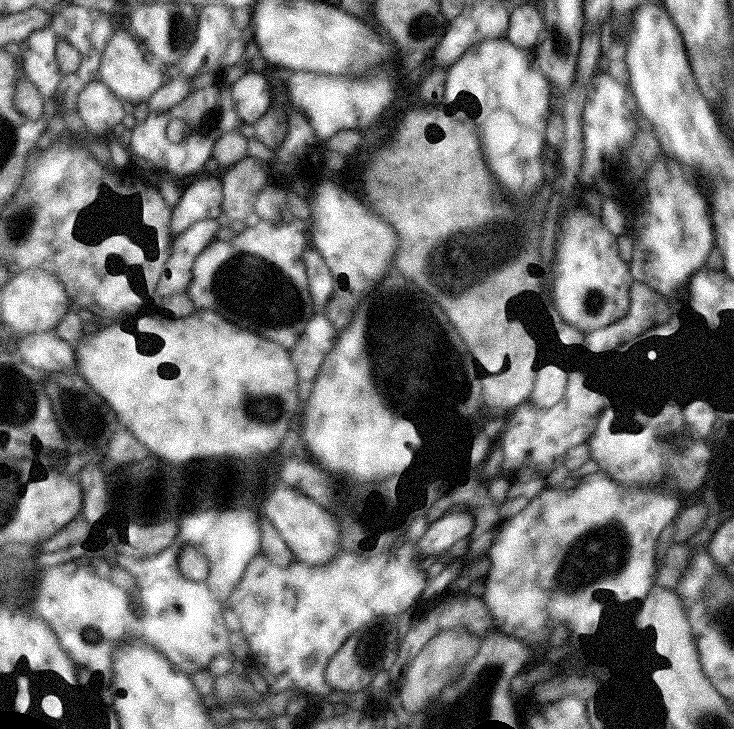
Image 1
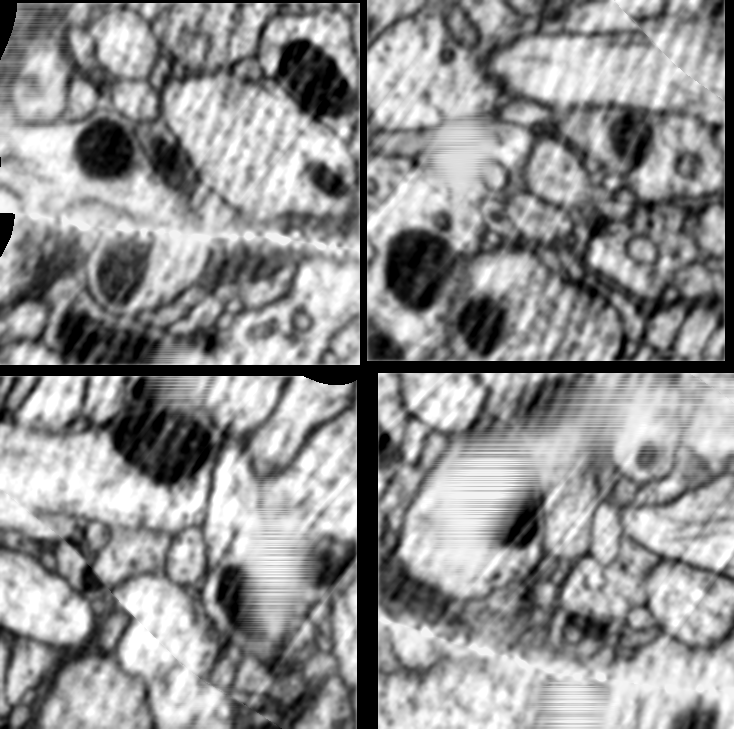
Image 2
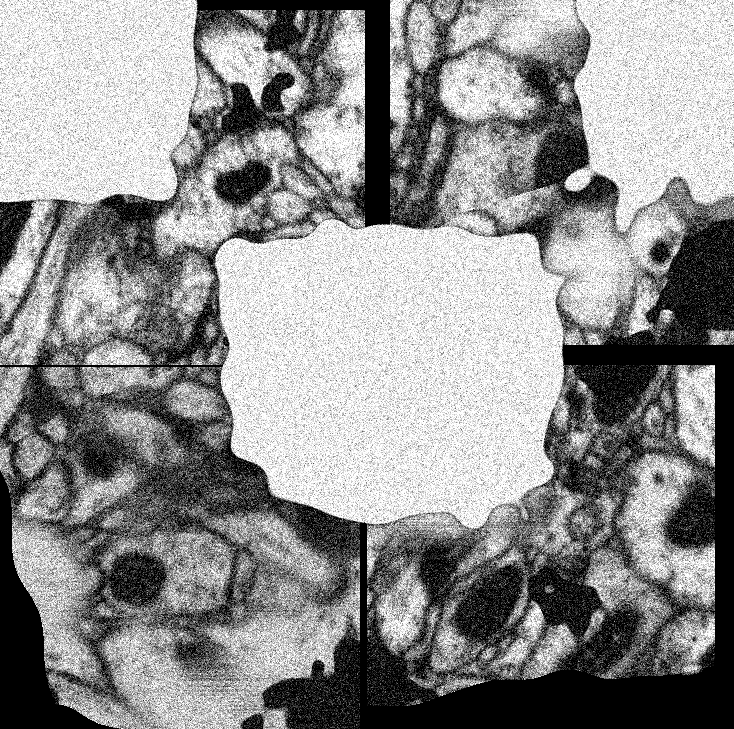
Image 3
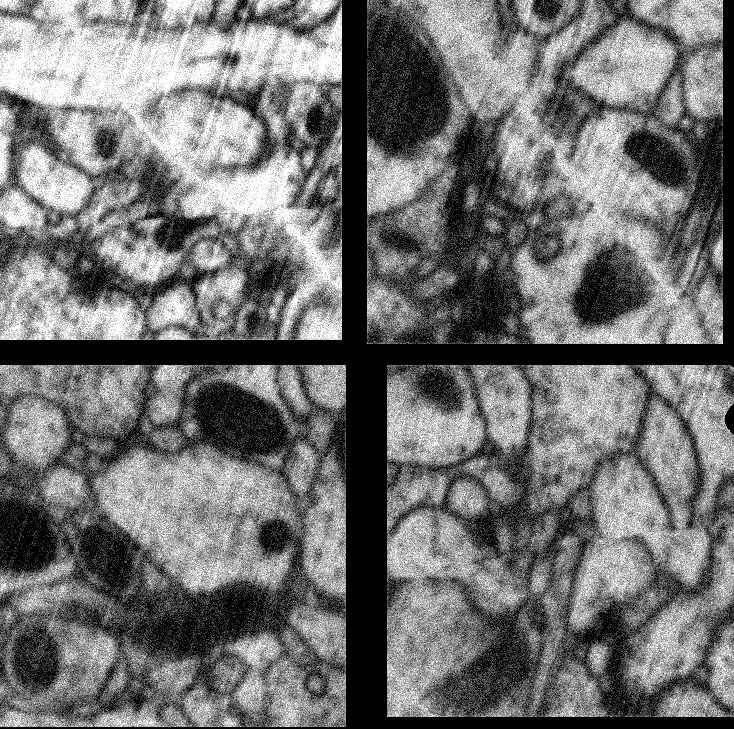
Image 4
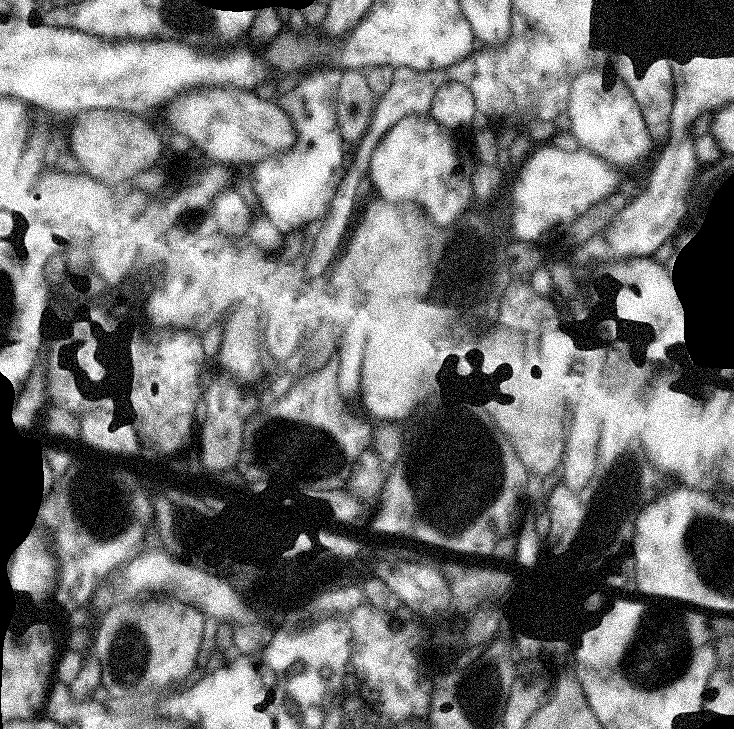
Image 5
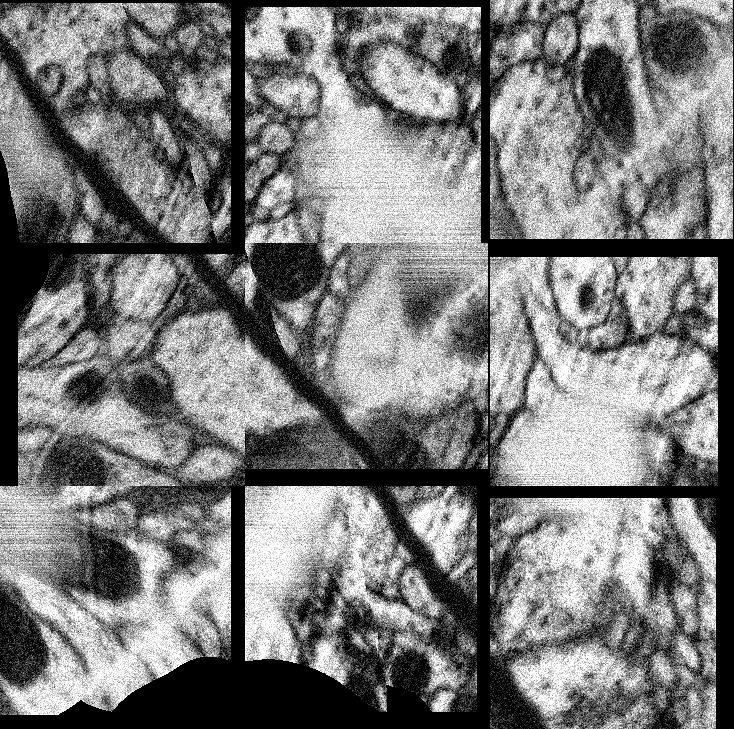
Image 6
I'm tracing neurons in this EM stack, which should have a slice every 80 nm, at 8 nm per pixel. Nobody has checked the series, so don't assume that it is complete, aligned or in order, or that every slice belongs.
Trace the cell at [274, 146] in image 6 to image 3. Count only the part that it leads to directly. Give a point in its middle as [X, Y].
[287, 207]

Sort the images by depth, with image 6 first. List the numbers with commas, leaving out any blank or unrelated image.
6, 2, 1, 4, 5, 3

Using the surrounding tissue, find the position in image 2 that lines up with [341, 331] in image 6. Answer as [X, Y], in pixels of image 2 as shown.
[414, 501]

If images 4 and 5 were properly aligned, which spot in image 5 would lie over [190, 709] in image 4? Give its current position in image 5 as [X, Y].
[273, 658]

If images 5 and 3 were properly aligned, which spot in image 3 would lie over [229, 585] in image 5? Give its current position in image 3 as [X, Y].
[268, 510]

